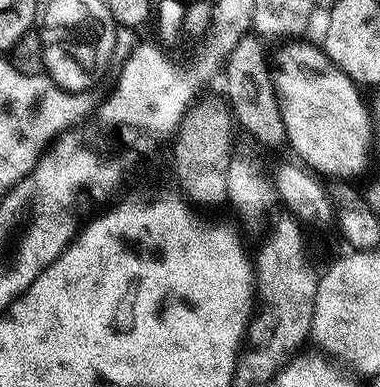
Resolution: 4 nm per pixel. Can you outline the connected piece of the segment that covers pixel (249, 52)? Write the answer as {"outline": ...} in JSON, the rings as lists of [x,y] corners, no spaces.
{"outline":[[[248,33],[241,37],[241,41],[237,41],[237,45],[233,45],[233,53],[229,53],[229,57],[225,60],[221,68],[221,80],[227,86],[225,90],[225,98],[231,104],[233,119],[236,124],[239,123],[255,138],[260,139],[263,143],[275,143],[278,139],[284,140],[287,135],[287,129],[283,124],[283,113],[279,108],[279,92],[275,87],[275,75],[273,67],[267,64],[267,51],[263,48],[264,40],[254,33]]]}

